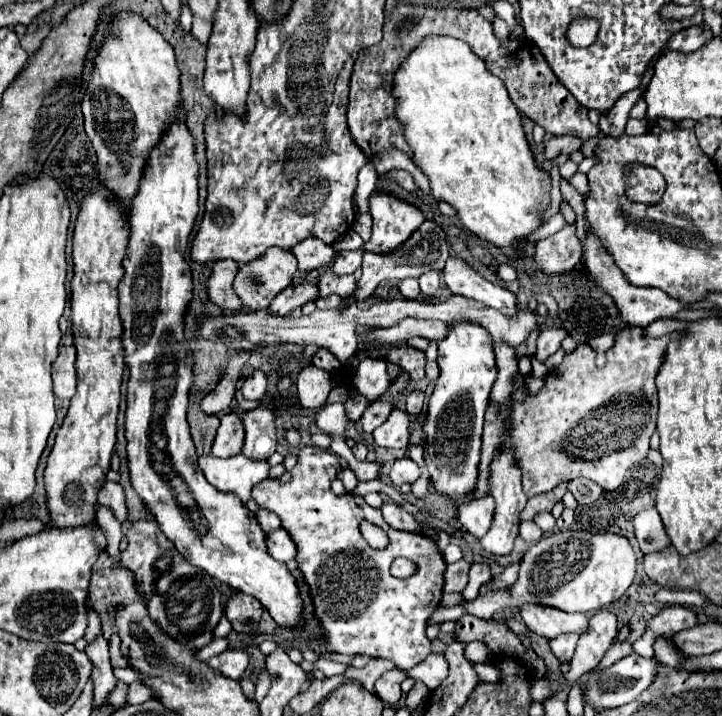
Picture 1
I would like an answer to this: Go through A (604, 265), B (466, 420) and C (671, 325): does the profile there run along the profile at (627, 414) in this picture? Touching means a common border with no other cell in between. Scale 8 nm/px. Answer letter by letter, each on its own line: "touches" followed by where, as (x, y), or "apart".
A: touches (633, 325)
B: touches (480, 451)
C: touches (659, 336)

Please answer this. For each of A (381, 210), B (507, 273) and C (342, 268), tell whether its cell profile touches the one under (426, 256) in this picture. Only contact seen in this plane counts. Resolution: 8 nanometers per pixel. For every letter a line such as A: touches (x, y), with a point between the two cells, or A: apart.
A: touches (399, 246)
B: apart
C: touches (361, 259)

